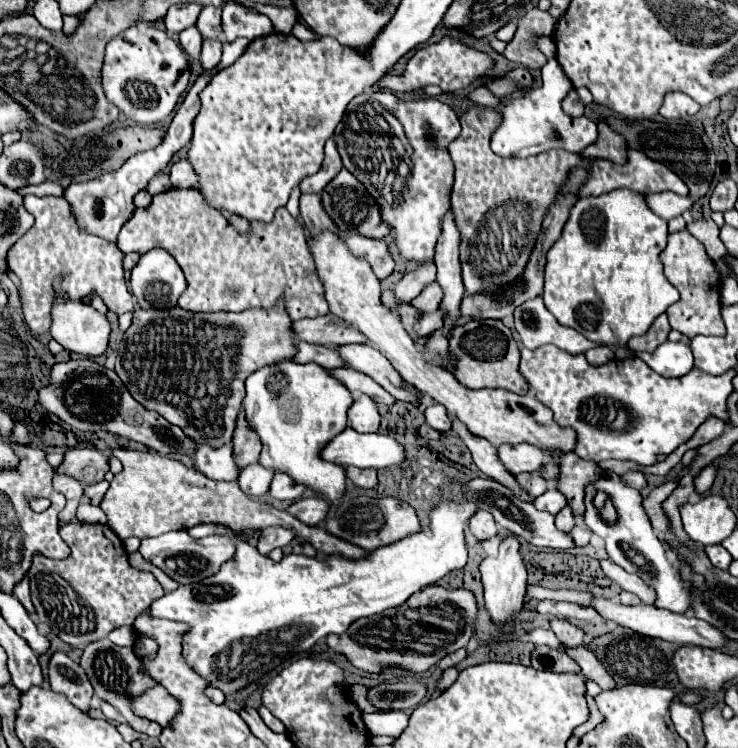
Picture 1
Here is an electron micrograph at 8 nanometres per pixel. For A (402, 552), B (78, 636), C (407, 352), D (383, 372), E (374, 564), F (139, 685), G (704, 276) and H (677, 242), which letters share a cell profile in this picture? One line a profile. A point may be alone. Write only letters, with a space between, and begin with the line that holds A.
A E
B
C
D
F
G H

